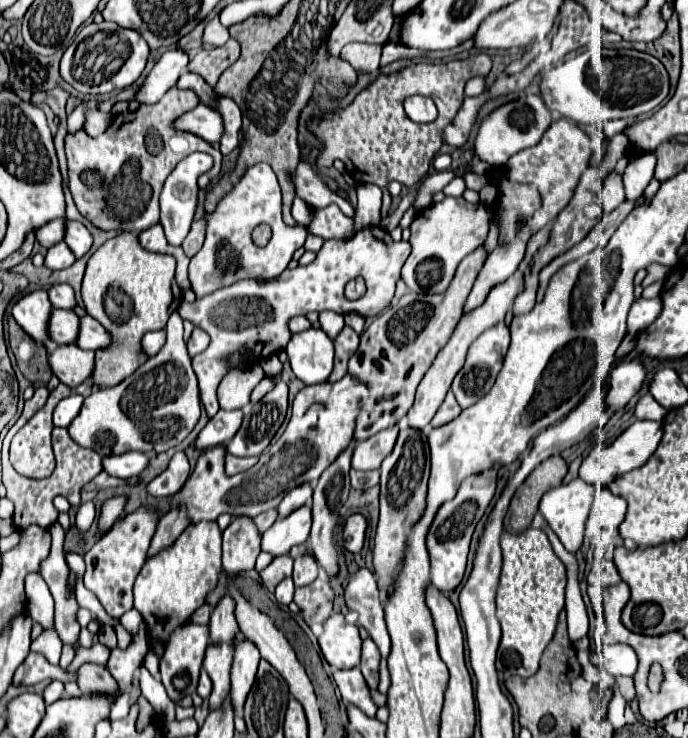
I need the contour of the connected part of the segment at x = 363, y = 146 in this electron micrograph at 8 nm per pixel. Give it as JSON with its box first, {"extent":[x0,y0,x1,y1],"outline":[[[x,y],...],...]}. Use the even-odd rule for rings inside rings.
{"extent":[309,52,491,190],"outline":[[[481,52],[467,60],[453,60],[449,64],[415,64],[397,74],[381,74],[353,100],[351,106],[339,110],[337,114],[327,114],[321,122],[309,124],[311,132],[325,142],[325,150],[317,158],[317,166],[327,168],[335,158],[339,158],[357,182],[377,184],[381,190],[385,190],[385,186],[393,180],[403,186],[417,186],[427,176],[433,156],[443,146],[441,130],[455,118],[463,102],[463,88],[467,80],[487,76],[489,70],[491,58]],[[411,94],[433,98],[439,118],[431,124],[411,124],[403,110],[403,100]]]}

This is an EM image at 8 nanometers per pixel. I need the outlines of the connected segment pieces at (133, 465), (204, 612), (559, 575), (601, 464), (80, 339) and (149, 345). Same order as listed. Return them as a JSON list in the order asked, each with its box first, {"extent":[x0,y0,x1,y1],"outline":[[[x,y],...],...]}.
[{"extent":[101,452,149,478],"outline":[[[125,452],[125,454],[109,454],[103,456],[101,466],[103,472],[107,472],[109,476],[115,478],[131,478],[131,476],[139,476],[143,474],[143,470],[147,468],[149,458],[143,452]]]},{"extent":[189,606,211,624],"outline":[[[201,606],[195,610],[193,616],[189,616],[189,624],[209,624],[209,616],[211,616],[211,610],[207,606]]]},{"extent":[497,528,565,676],"outline":[[[527,528],[521,534],[501,534],[503,566],[497,586],[497,618],[501,624],[501,644],[497,650],[497,670],[515,676],[533,676],[557,626],[557,616],[565,606],[565,564],[555,556],[543,530]]]},{"extent":[579,420,663,486],"outline":[[[645,420],[645,422],[633,422],[613,444],[609,446],[603,446],[603,444],[597,444],[589,456],[581,462],[581,468],[579,468],[579,478],[593,484],[593,486],[607,486],[613,478],[629,472],[629,470],[635,470],[639,466],[643,466],[649,456],[655,452],[659,440],[663,436],[663,428],[661,428],[661,422],[653,422],[653,420]]]},{"extent":[75,314,111,352],"outline":[[[85,314],[79,320],[81,322],[79,322],[79,334],[77,334],[75,344],[81,350],[93,350],[95,352],[101,346],[109,346],[111,338],[109,338],[109,334],[105,334],[105,328],[99,322],[95,322],[95,318]]]},{"extent":[143,330,165,356],"outline":[[[159,330],[159,332],[149,332],[143,336],[143,350],[153,356],[157,354],[157,350],[161,350],[161,346],[165,344],[165,330]]]}]

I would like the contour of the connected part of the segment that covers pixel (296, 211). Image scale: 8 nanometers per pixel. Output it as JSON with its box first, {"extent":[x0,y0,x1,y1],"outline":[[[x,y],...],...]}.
{"extent":[291,198,313,226],"outline":[[[295,198],[295,200],[293,200],[293,206],[291,206],[291,216],[295,218],[297,224],[309,226],[309,222],[311,222],[311,218],[313,218],[313,212],[309,210],[309,206],[307,206],[305,202],[301,202],[299,198]]]}

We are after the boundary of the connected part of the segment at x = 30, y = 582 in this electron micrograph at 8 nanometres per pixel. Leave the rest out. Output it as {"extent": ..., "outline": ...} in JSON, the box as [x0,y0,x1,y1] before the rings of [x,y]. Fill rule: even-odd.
{"extent":[25,572,53,630],"outline":[[[31,572],[25,576],[25,596],[27,596],[27,610],[33,622],[41,624],[43,630],[53,628],[53,596],[45,586],[45,580]]]}

